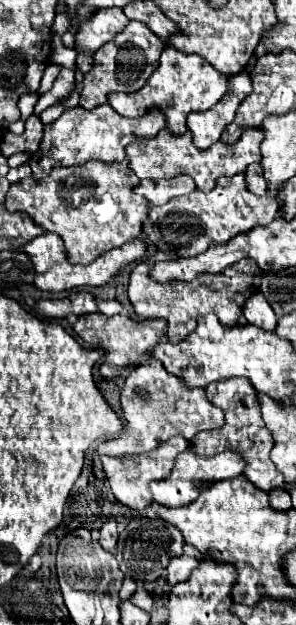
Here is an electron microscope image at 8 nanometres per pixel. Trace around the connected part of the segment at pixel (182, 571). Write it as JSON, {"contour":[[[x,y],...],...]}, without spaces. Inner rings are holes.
{"contour":[[[174,558],[174,560],[170,562],[170,566],[166,568],[166,570],[168,570],[168,576],[166,576],[168,586],[176,584],[180,578],[186,578],[186,576],[192,572],[192,568],[194,568],[194,564],[190,564],[190,560],[184,560],[184,562],[182,562],[182,558]]]}

